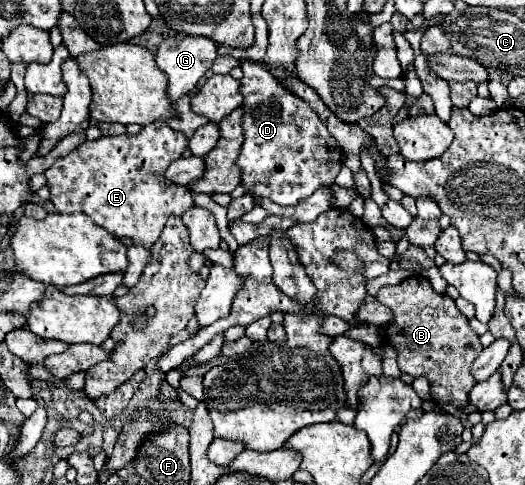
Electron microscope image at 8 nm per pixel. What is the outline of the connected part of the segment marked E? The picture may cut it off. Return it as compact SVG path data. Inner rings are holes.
M165 120L143 126L137 134L121 134L115 138L103 136L93 142L87 140L69 156L55 160L45 172L51 202L59 214L83 212L107 232L151 248L167 216L181 216L195 206L189 188L177 186L165 178L167 166L181 158L185 148L187 138L171 130Z

